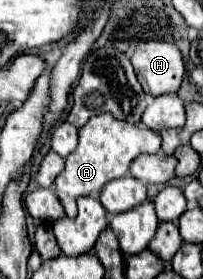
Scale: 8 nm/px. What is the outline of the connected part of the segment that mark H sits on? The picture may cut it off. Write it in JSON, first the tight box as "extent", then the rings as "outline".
{"extent":[130,41,186,93],"outline":[[[140,41],[130,61],[146,93],[178,93],[186,69],[184,59],[174,43]]]}

